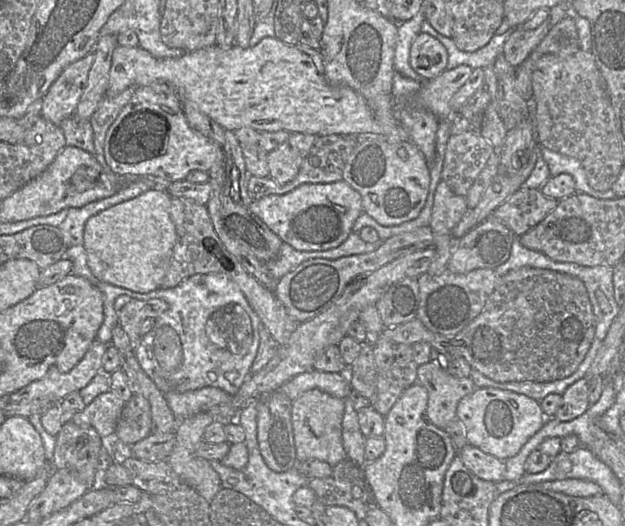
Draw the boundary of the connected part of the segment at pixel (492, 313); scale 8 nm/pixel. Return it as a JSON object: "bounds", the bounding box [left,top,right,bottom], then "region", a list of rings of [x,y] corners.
{"bounds":[379,267,596,382],"region":[[[521,267],[499,277],[480,314],[453,336],[430,331],[418,318],[384,328],[379,335],[396,345],[427,342],[433,350],[452,357],[463,357],[471,369],[497,382],[552,382],[576,371],[596,338],[595,328],[596,317],[587,289],[579,278],[547,269]]]}

